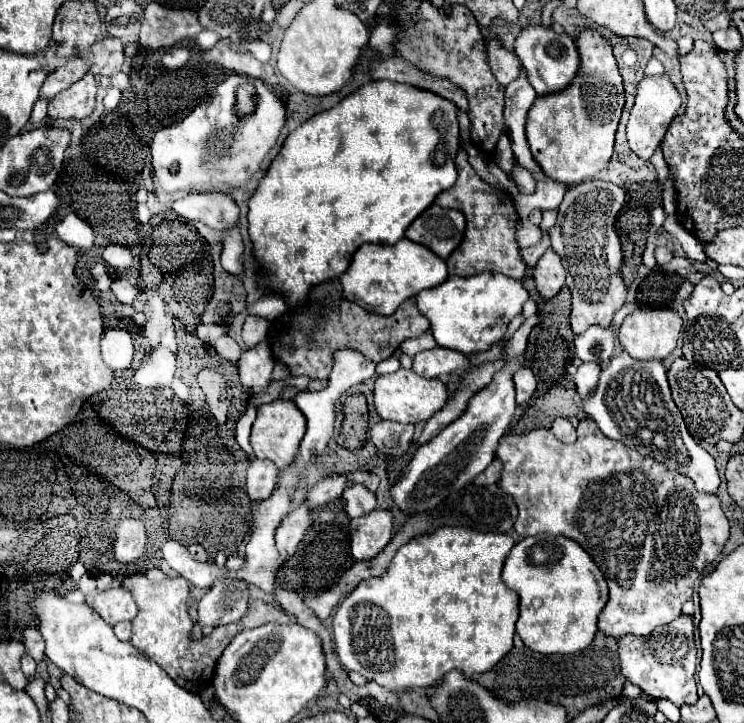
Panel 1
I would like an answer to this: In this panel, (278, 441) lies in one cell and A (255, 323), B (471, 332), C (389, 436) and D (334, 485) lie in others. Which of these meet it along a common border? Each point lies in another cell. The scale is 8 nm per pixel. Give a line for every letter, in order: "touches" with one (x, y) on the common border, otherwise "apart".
A: apart
B: apart
C: apart
D: apart

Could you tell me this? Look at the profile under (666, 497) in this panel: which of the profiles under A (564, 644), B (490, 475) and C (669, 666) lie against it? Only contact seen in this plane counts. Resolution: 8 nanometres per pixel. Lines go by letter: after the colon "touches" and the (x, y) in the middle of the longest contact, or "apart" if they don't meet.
A: touches (591, 559)
B: touches (502, 467)
C: touches (652, 631)

